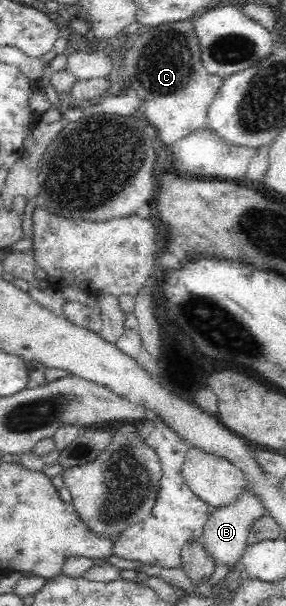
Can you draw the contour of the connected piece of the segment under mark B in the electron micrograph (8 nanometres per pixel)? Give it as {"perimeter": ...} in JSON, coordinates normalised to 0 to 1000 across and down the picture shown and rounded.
{"perimeter":[[[860,809],[846,815],[846,823],[825,833],[738,842],[734,855],[710,868],[710,883],[699,893],[724,916],[755,931],[748,944],[727,957],[727,962],[745,970],[759,970],[755,964],[783,955],[801,939],[818,937],[832,931],[867,899],[867,884],[874,884],[881,868],[927,847],[927,838],[916,837],[916,830],[871,809]]]}

